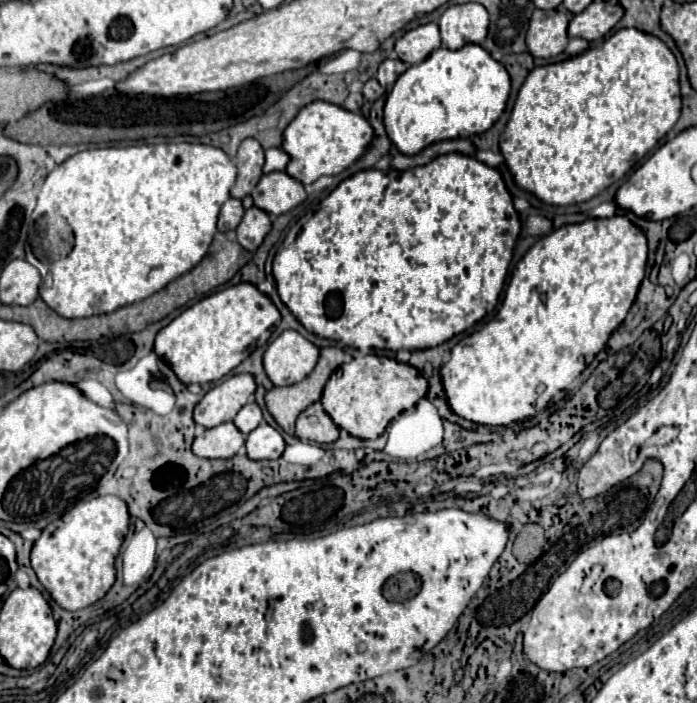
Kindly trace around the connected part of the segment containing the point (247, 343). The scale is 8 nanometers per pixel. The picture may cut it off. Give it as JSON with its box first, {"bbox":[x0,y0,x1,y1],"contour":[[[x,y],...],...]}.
{"bbox":[154,283,280,385],"contour":[[[238,283],[184,309],[160,329],[154,341],[154,353],[170,365],[184,385],[214,383],[240,365],[256,347],[262,347],[270,339],[270,329],[278,323],[280,313],[274,303],[254,285]]]}

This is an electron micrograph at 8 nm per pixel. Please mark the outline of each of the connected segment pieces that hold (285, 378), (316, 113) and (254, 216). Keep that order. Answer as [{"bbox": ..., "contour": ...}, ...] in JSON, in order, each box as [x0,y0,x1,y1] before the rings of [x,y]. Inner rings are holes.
[{"bbox":[264,329,318,385],"contour":[[[288,329],[266,347],[264,369],[274,385],[294,385],[314,369],[318,355],[316,345]]]},{"bbox":[282,101,374,185],"contour":[[[314,101],[300,109],[300,113],[284,131],[282,147],[290,155],[286,173],[304,185],[314,183],[324,175],[338,175],[366,153],[366,149],[372,145],[372,139],[374,129],[362,115],[346,111],[334,103]]]},{"bbox":[236,207,272,251],"contour":[[[250,207],[244,213],[242,223],[236,227],[236,235],[238,235],[240,245],[248,251],[256,251],[260,247],[262,239],[266,237],[266,233],[270,231],[270,227],[272,227],[272,223],[270,223],[268,213],[258,207]]]}]

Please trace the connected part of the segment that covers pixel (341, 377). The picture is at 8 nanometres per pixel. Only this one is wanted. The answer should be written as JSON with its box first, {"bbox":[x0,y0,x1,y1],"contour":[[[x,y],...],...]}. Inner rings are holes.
{"bbox":[322,355,428,439],"contour":[[[368,355],[340,365],[328,379],[322,405],[330,419],[344,431],[360,439],[374,439],[384,433],[386,425],[404,409],[414,407],[428,391],[422,373],[408,363],[398,363],[390,357]]]}

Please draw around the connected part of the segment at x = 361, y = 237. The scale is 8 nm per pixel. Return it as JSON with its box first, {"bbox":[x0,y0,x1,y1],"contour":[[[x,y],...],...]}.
{"bbox":[272,153,520,351],"contour":[[[448,153],[448,155],[436,157],[428,165],[414,167],[408,171],[368,169],[368,171],[360,171],[360,173],[344,179],[318,205],[316,211],[298,219],[298,223],[288,231],[280,251],[274,257],[272,273],[274,273],[276,289],[278,289],[282,303],[292,311],[292,315],[310,333],[332,339],[332,341],[340,341],[340,343],[360,349],[360,351],[374,351],[374,349],[418,351],[418,349],[430,349],[430,347],[442,345],[444,341],[466,331],[468,327],[472,327],[474,323],[478,323],[480,319],[484,319],[488,313],[494,311],[500,291],[504,287],[506,275],[508,275],[508,265],[512,259],[512,251],[514,251],[518,233],[520,233],[518,213],[512,205],[512,197],[500,177],[500,173],[496,169],[488,167],[486,163],[480,163],[474,157],[468,157],[462,153]]]}

